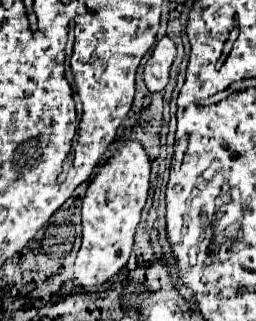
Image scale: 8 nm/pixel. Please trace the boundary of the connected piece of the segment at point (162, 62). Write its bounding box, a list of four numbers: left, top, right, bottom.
[144,37,176,93]

